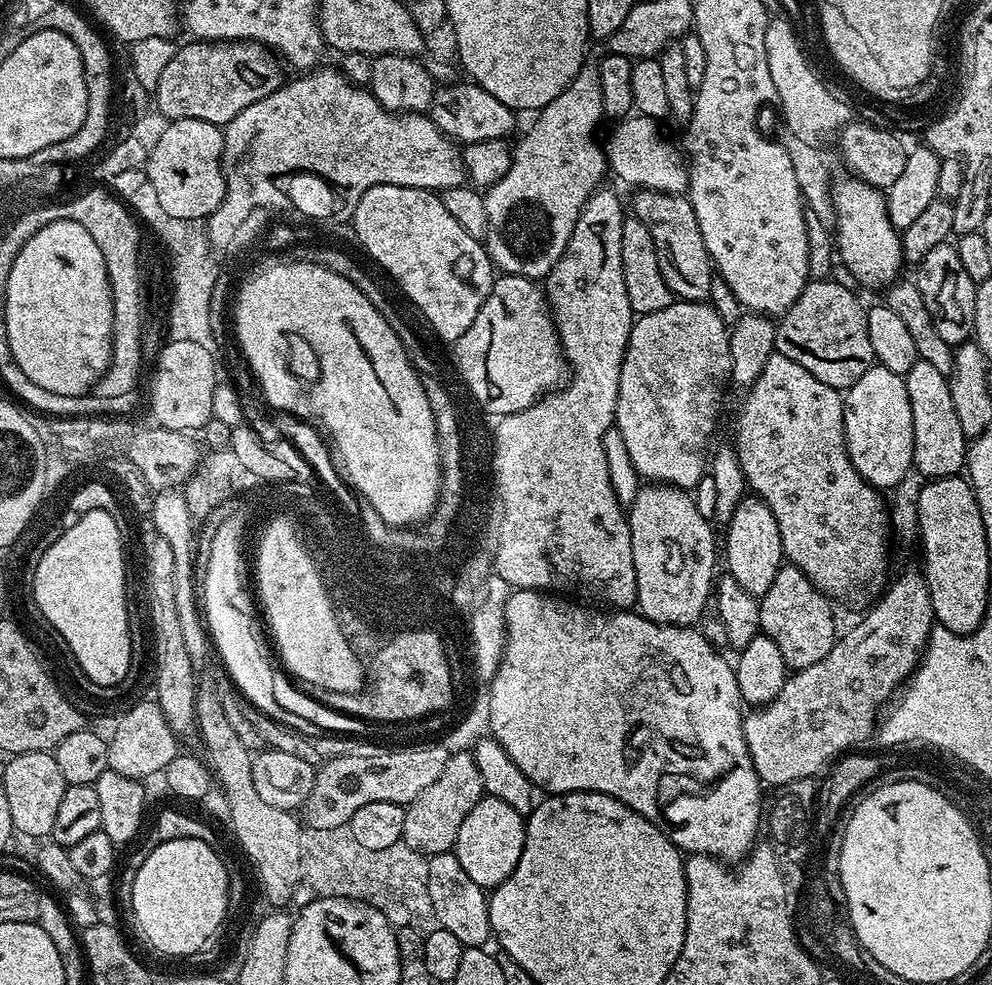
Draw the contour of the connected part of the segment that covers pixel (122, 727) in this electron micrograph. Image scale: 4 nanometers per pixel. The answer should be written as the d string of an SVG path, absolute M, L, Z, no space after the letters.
M148 698L133 708L127 708L119 713L120 721L108 740L108 766L111 771L126 778L144 782L147 781L147 776L152 776L155 772L156 775L163 773L164 768L170 766L170 762L174 762L178 754L178 737L166 722L155 699Z

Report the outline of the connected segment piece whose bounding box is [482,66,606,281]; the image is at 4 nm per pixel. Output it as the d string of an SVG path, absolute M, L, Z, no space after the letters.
M585 66L580 69L580 73L570 82L570 86L566 90L562 90L562 94L558 94L558 98L554 98L554 102L550 102L544 108L539 109L536 121L528 128L528 133L520 140L520 145L515 145L514 159L510 170L506 174L502 174L502 178L498 178L498 182L494 182L483 193L484 209L486 210L486 226L488 227L483 234L482 243L488 250L488 256L492 260L493 265L501 273L509 276L524 276L527 280L539 281L541 278L547 277L551 268L558 262L558 258L562 258L562 254L566 250L566 246L570 242L570 234L574 234L574 226L580 217L580 211L586 206L586 202L592 196L592 193L601 187L604 172L606 174L606 152L603 147L596 145L596 127L599 126L600 120L605 119L604 107L602 106L602 90L598 82L598 74L595 67Z

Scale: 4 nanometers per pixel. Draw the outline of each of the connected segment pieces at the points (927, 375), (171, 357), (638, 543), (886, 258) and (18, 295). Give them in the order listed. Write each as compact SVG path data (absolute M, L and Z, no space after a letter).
M917 359L916 365L904 377L906 394L910 394L910 414L914 418L914 454L913 469L921 472L924 478L938 476L959 476L966 464L966 438L962 434L962 425L958 423L958 413L954 411L954 398L950 398L948 376L942 371L930 366L930 362Z
M169 339L161 347L154 360L156 373L152 376L152 389L148 392L148 404L156 419L153 421L159 427L192 434L203 429L207 420L213 419L211 402L218 385L216 358L213 353L193 342Z
M648 482L641 487L626 512L630 526L630 546L634 550L635 607L640 615L656 624L695 625L704 607L707 604L709 606L714 592L712 575L716 572L716 560L718 564L718 536L712 533L713 525L709 517L700 513L699 506L692 501L692 495L691 491L677 488L674 484Z
M837 179L832 186L834 248L839 263L841 260L864 284L888 286L897 279L897 272L904 264L903 239L888 214L885 193L864 180L847 179Z
M50 222L30 237L18 256L14 258L10 269L9 281L6 282L5 308L2 319L6 324L6 338L10 346L10 354L22 358L22 367L28 374L33 374L39 384L44 384L49 390L57 388L59 392L81 392L82 386L87 386L90 378L94 378L96 369L103 367L104 360L110 362L112 357L112 327L114 326L114 302L110 294L110 278L106 274L106 258L102 258L102 250L98 250L98 242L90 238L90 230L78 222Z

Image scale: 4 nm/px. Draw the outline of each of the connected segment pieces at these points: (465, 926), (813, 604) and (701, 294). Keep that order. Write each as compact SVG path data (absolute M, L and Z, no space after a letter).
M455 851L443 852L428 860L428 885L430 902L434 902L434 914L440 927L450 930L450 934L454 934L465 948L485 947L492 936L488 896L485 889L472 881L466 870L462 870L462 862L458 862Z
M785 563L774 574L774 582L770 590L759 597L760 632L774 638L778 650L782 650L784 665L789 670L814 666L814 662L822 662L826 654L836 645L836 616L832 613L833 601L819 592L794 565Z
M640 188L635 194L637 194L637 196L632 200L632 208L630 204L631 215L637 216L638 219L646 226L646 230L650 230L650 238L654 238L654 250L658 254L658 270L662 270L662 278L666 278L666 286L670 286L673 297L682 300L698 300L701 302L707 301L711 294L711 282L714 277L714 269L710 254L706 250L706 242L702 242L702 230L698 230L698 218L694 218L694 206L691 202L689 202L687 195L676 195L670 192L659 192L656 189L648 188Z

